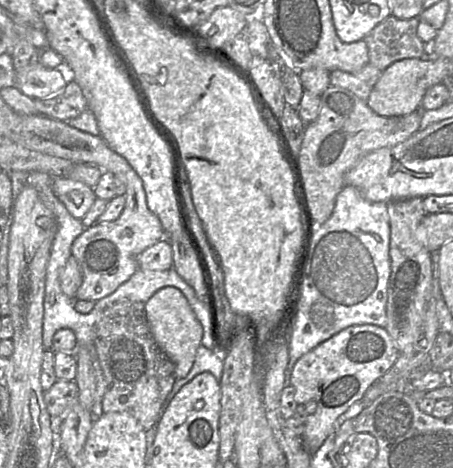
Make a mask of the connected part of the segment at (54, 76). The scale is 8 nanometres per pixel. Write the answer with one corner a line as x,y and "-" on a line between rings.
39,62
16,71
16,87
32,99
58,95
66,85
62,74
56,68
46,68

